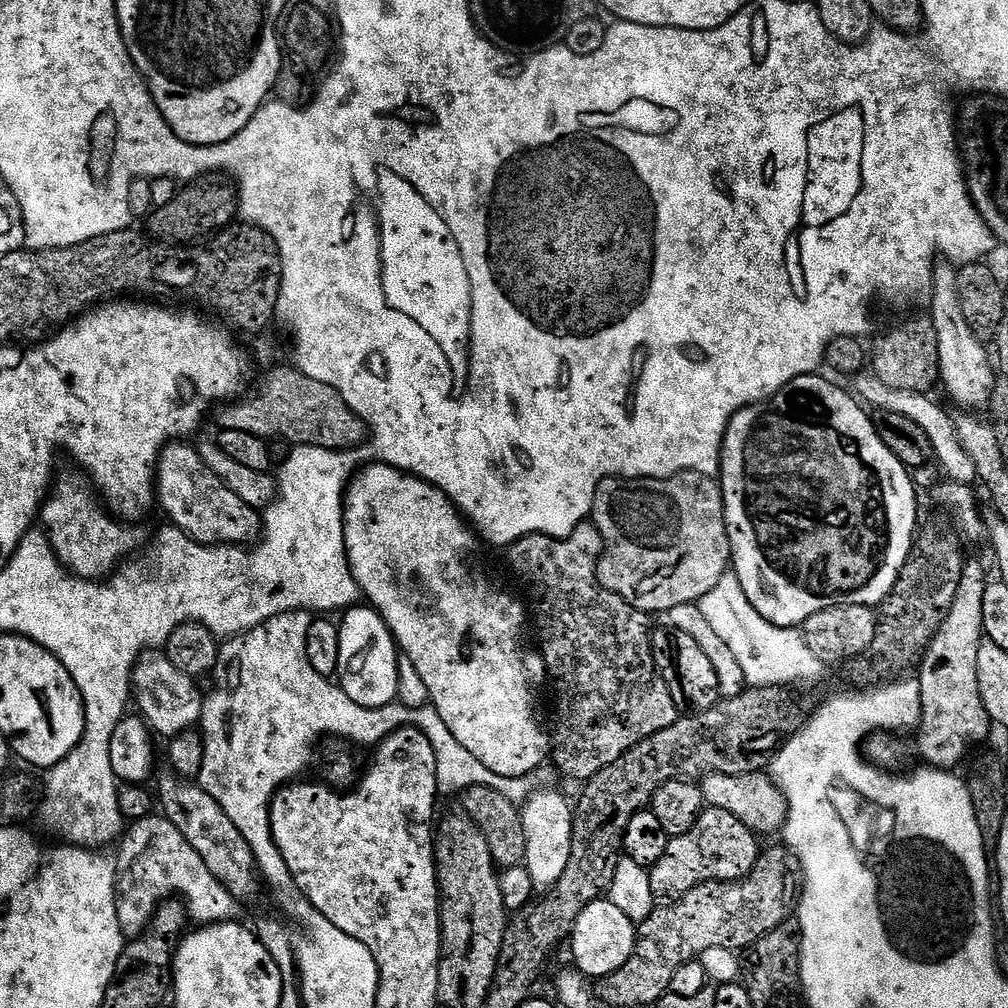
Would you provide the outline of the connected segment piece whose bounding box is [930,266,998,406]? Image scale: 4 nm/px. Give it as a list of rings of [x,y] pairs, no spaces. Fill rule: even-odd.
[[[943,266],[937,267],[935,269],[933,278],[932,278],[932,294],[930,297],[930,305],[932,304],[932,325],[930,325],[930,331],[933,336],[936,338],[936,349],[938,350],[938,362],[940,363],[940,371],[938,373],[939,383],[944,384],[944,388],[948,391],[948,396],[950,399],[954,400],[958,404],[984,404],[984,406],[991,405],[992,402],[992,388],[996,385],[998,379],[997,373],[994,371],[992,373],[992,368],[988,365],[988,352],[985,345],[981,342],[980,339],[976,337],[974,333],[970,330],[970,326],[966,322],[966,318],[962,318],[962,306],[958,302],[958,290],[956,289],[956,278],[958,275],[957,269],[952,266],[947,266],[948,268],[943,268]]]

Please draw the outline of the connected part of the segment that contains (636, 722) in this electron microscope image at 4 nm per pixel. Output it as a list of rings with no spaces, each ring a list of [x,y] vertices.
[[[585,522],[579,524],[572,531],[571,536],[567,536],[564,540],[556,540],[552,536],[527,536],[522,538],[518,543],[511,545],[507,549],[508,564],[516,571],[516,576],[522,583],[528,587],[527,603],[530,605],[530,616],[536,619],[536,632],[540,635],[539,655],[544,658],[544,667],[546,669],[547,679],[552,679],[552,684],[556,687],[556,736],[550,740],[550,760],[556,763],[556,768],[564,776],[569,776],[572,780],[580,780],[579,782],[587,782],[591,780],[594,774],[598,774],[598,770],[602,770],[606,766],[610,766],[614,762],[618,762],[618,758],[631,747],[638,746],[643,739],[650,738],[660,730],[665,730],[678,718],[678,704],[672,699],[669,692],[669,685],[652,673],[652,664],[648,661],[648,628],[644,625],[645,617],[636,609],[631,608],[620,596],[613,596],[607,591],[601,589],[596,578],[596,565],[602,556],[602,541],[600,531],[596,529],[595,524]]]

